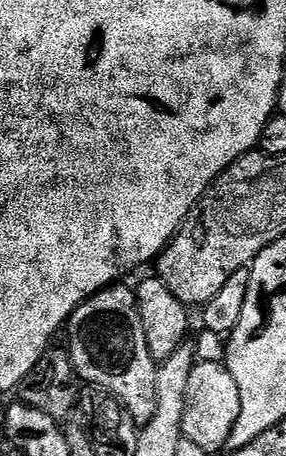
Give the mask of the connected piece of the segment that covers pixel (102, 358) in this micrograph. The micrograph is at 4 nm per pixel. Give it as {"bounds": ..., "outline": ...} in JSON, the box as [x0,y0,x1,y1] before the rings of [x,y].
{"bounds":[66,284,158,428],"outline":[[[113,284],[98,291],[69,316],[66,349],[75,377],[115,399],[135,415],[137,427],[143,428],[154,416],[154,380],[158,364],[150,356],[150,348],[146,344],[146,328],[142,328],[135,289],[124,285],[128,284]]]}

